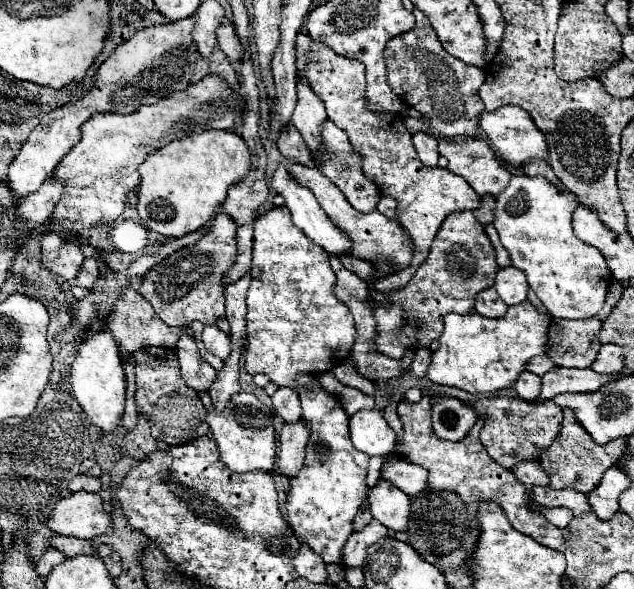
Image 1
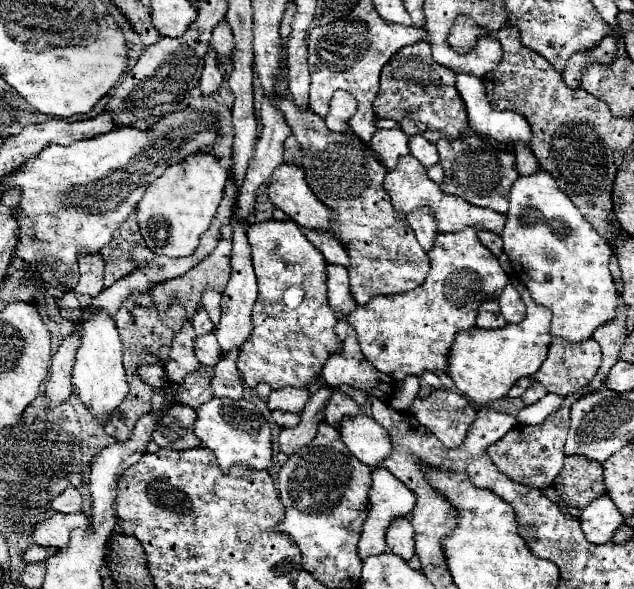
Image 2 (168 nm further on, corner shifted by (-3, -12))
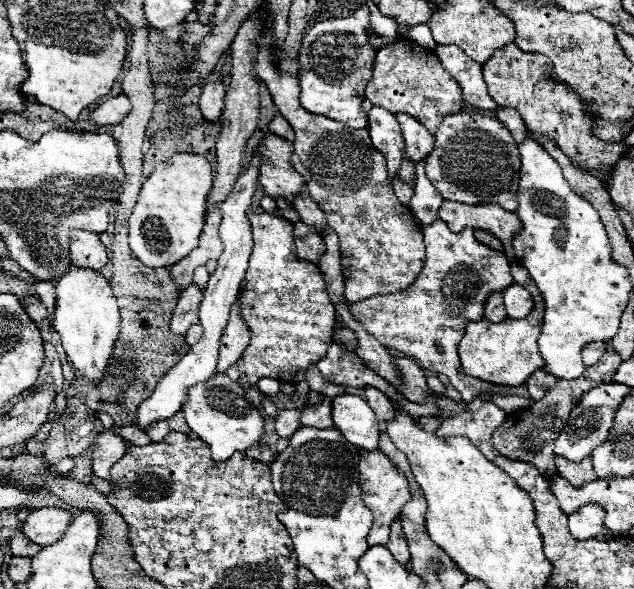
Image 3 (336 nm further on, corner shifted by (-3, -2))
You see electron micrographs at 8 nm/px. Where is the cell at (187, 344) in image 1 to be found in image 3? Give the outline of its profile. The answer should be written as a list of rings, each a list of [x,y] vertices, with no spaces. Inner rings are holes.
[[[194,284],[180,292],[180,298],[172,314],[172,322],[170,322],[170,332],[174,336],[186,336],[188,328],[198,322],[200,298],[202,298],[202,290],[196,288]]]

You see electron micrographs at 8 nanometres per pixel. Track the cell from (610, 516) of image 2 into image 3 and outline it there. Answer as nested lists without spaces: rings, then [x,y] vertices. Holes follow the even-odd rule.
[[[584,504],[580,510],[568,516],[570,532],[578,540],[590,540],[604,532],[604,508],[600,504]]]

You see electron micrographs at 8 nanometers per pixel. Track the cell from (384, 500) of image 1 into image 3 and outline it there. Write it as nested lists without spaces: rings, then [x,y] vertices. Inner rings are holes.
[[[396,520],[396,522],[392,524],[392,532],[390,532],[390,540],[388,540],[386,548],[394,554],[394,558],[396,558],[400,564],[406,564],[406,562],[410,560],[410,552],[408,552],[406,538],[404,538],[404,534],[402,534],[400,520]]]

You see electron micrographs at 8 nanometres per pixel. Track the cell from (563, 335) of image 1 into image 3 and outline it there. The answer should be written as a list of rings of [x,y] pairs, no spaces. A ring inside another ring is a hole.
[[[590,342],[588,346],[584,346],[584,350],[582,350],[582,358],[584,358],[584,364],[586,366],[592,366],[592,364],[596,364],[600,358],[602,358],[602,354],[604,354],[604,342]]]

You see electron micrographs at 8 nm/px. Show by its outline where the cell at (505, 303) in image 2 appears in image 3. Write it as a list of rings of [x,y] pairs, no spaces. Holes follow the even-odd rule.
[[[512,284],[504,290],[504,304],[508,310],[508,318],[524,318],[534,306],[528,290],[518,284]]]

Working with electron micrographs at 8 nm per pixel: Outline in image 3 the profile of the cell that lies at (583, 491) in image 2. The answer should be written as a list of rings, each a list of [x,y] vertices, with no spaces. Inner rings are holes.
[[[556,456],[556,470],[562,478],[566,478],[572,486],[582,486],[584,482],[596,480],[596,472],[592,468],[592,458],[584,458],[582,462],[570,462],[562,456]]]

